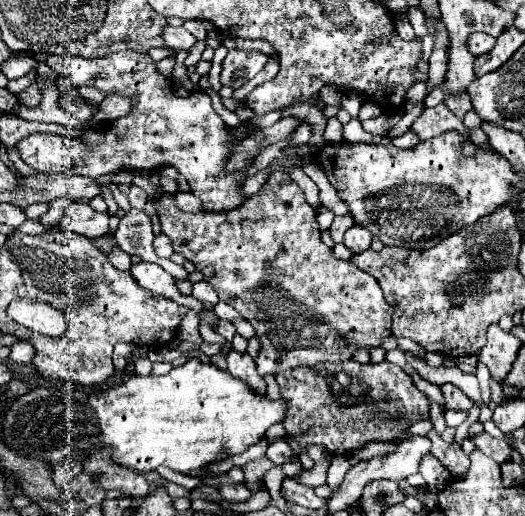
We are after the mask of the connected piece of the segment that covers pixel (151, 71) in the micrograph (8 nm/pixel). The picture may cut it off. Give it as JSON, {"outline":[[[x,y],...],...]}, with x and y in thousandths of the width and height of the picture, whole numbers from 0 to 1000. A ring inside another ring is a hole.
{"outline":[[[242,97],[238,105],[208,105],[208,112],[143,112],[143,109],[97,109],[97,132],[109,143],[124,143],[139,167],[181,167],[196,182],[227,182],[246,194],[261,194],[250,217],[192,244],[192,275],[170,279],[162,267],[120,267],[109,260],[67,256],[48,264],[48,275],[32,279],[44,314],[70,333],[128,333],[189,345],[211,329],[299,329],[310,318],[337,326],[360,353],[364,372],[383,388],[398,411],[444,407],[467,391],[455,376],[463,360],[463,333],[429,337],[425,322],[448,295],[444,264],[429,236],[402,205],[402,190],[371,174],[356,190],[333,186],[330,159],[307,147],[295,120],[280,105]]]}

